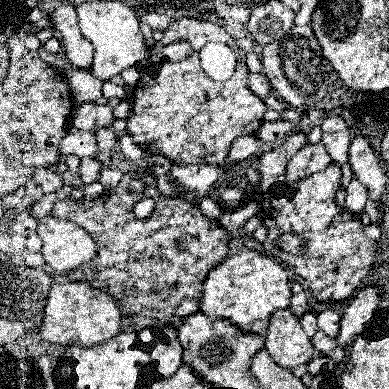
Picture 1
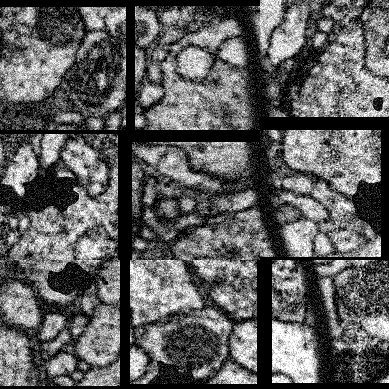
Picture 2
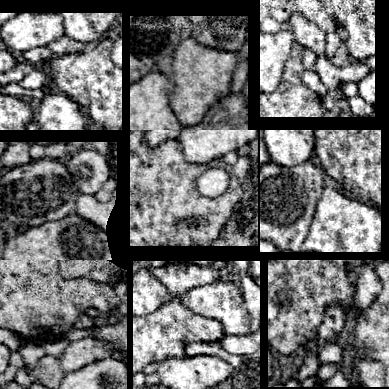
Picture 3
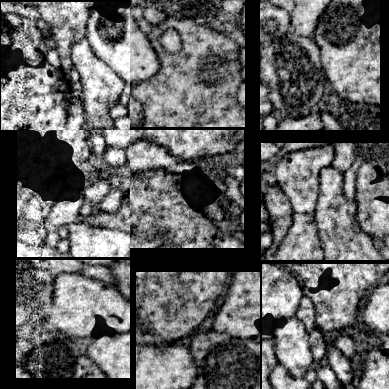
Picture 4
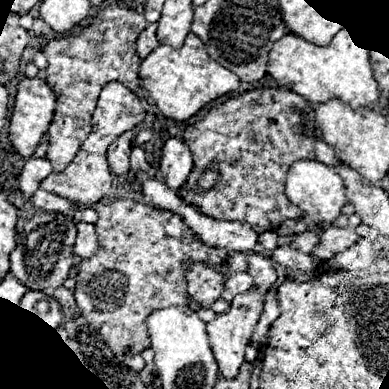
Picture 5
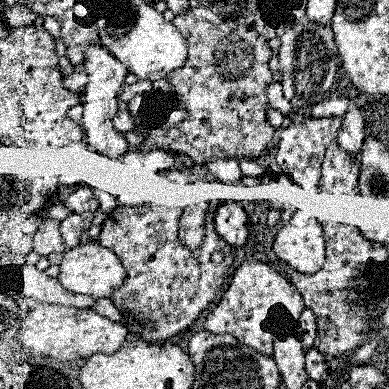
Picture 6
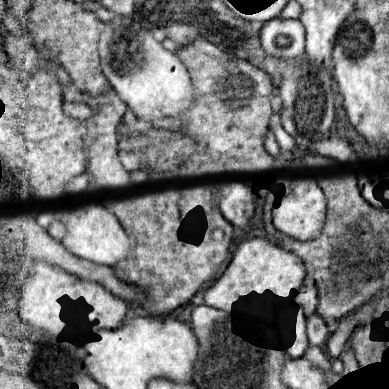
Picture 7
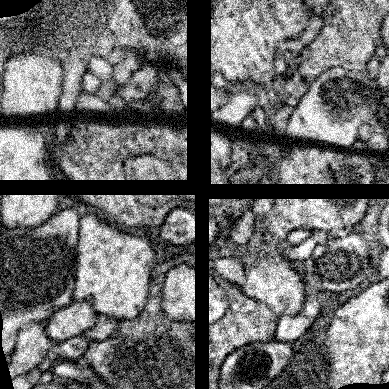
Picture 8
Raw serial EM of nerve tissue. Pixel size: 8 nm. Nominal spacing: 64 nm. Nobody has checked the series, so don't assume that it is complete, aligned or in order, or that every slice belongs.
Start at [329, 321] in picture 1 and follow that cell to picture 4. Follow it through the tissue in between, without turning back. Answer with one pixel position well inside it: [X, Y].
[347, 347]

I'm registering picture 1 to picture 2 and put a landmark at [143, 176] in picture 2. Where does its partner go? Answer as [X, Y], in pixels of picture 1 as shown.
[262, 165]

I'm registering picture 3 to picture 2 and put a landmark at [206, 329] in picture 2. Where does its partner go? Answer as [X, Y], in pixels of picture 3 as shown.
[303, 184]

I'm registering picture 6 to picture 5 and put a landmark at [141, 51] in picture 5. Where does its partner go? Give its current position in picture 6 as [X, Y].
[305, 314]

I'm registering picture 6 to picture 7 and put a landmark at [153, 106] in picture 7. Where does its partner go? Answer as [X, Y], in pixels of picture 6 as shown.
[154, 72]

